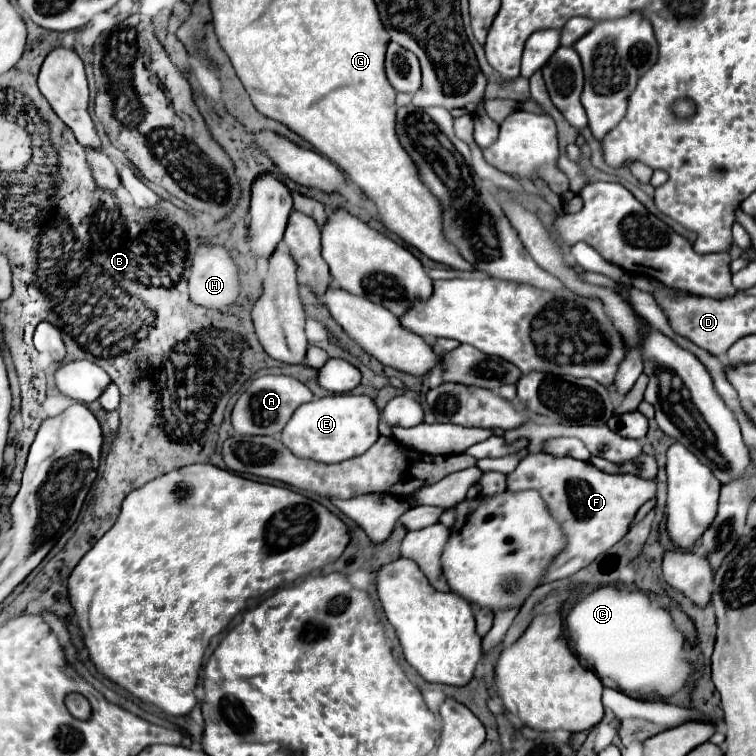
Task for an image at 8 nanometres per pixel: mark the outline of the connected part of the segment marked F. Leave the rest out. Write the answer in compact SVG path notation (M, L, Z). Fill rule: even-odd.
M547 453L527 455L517 465L517 469L507 475L507 489L537 489L567 535L567 547L551 563L543 579L545 583L565 579L577 573L579 569L595 561L601 553L611 549L629 531L629 523L633 521L637 509L643 503L655 499L655 481L641 479L631 473L603 473L587 461L577 461L571 457L553 457Z

